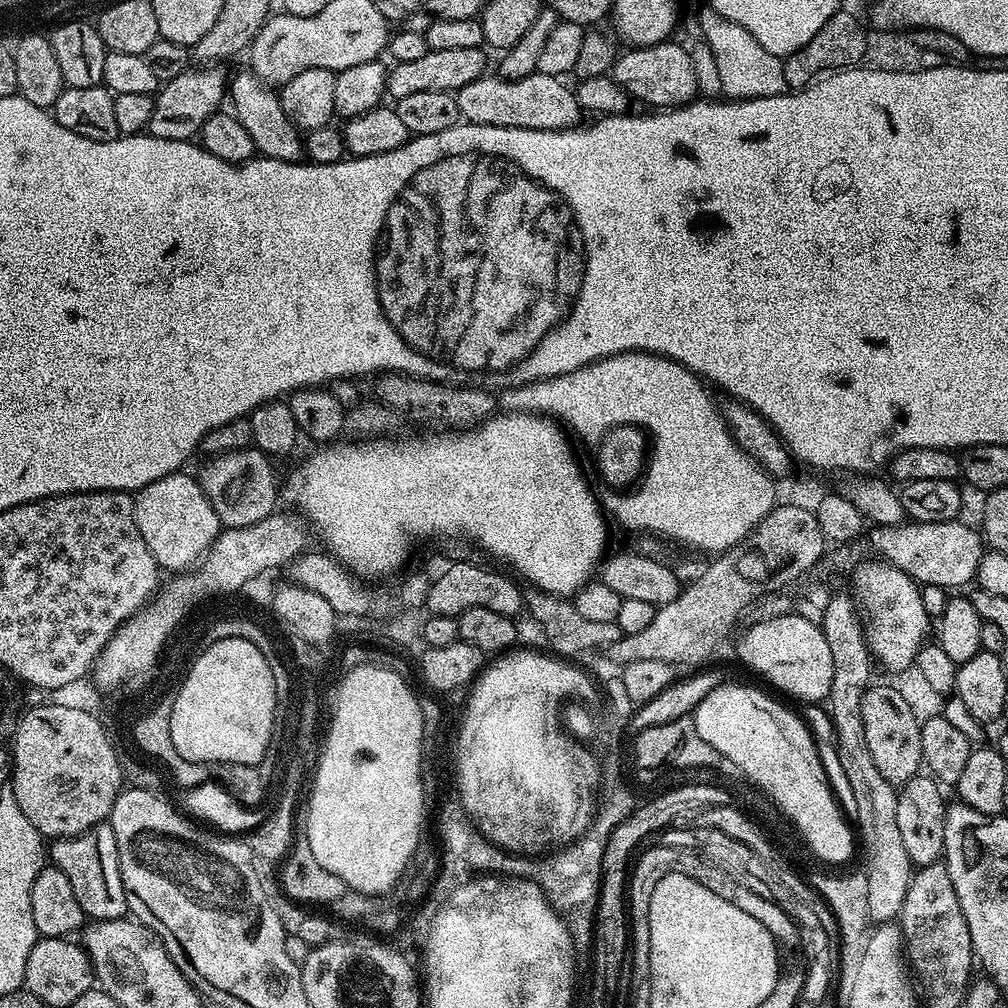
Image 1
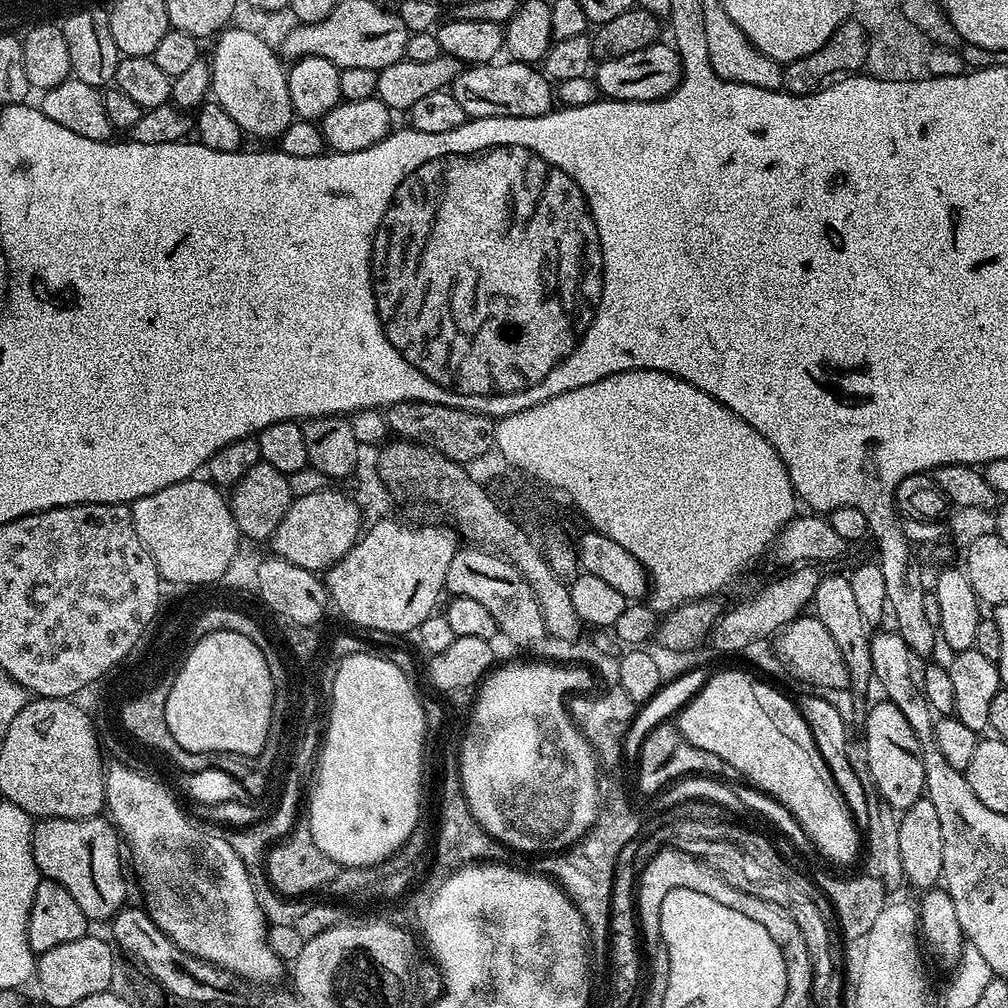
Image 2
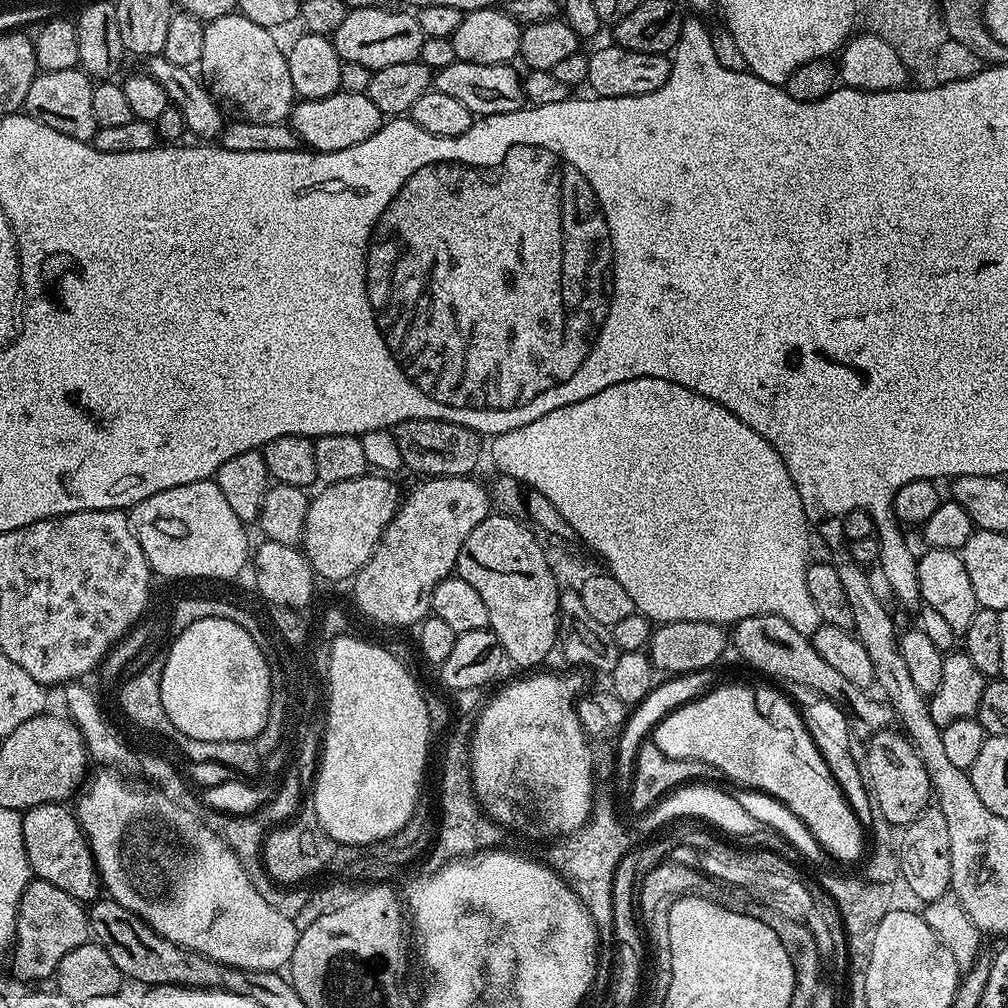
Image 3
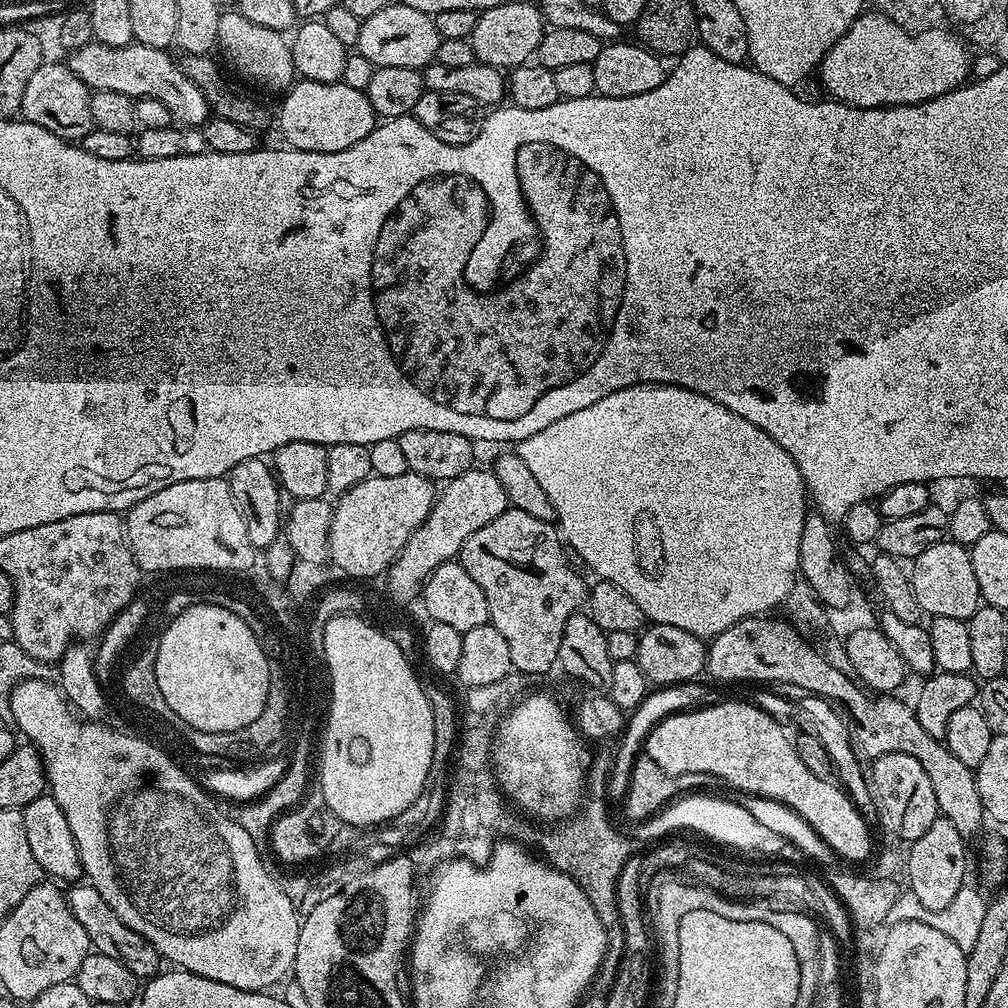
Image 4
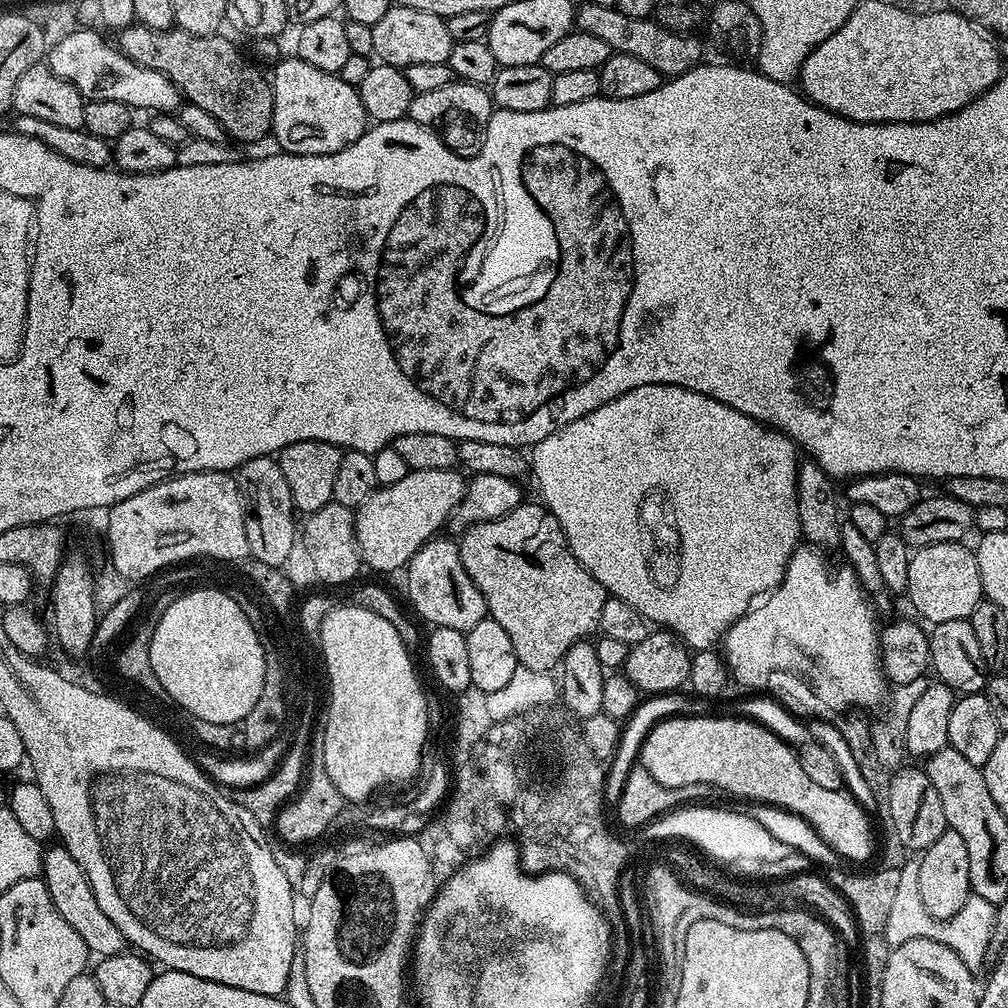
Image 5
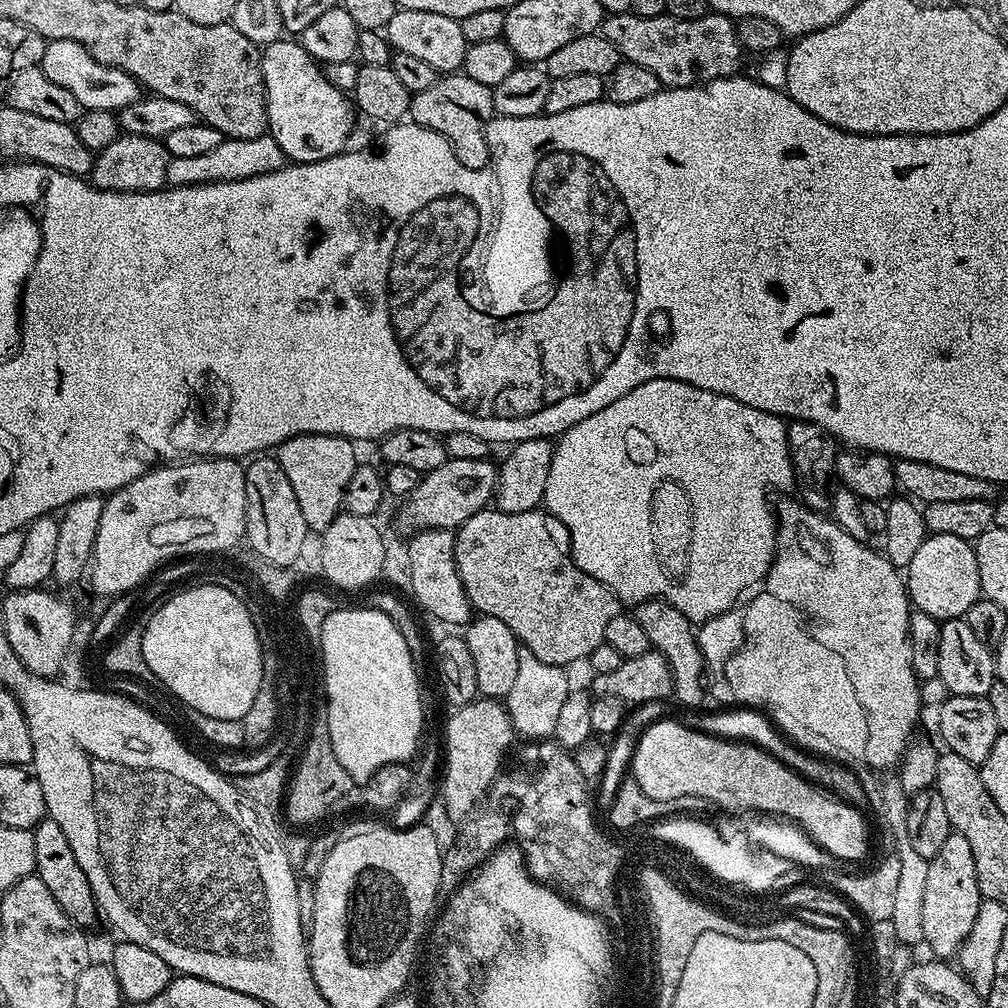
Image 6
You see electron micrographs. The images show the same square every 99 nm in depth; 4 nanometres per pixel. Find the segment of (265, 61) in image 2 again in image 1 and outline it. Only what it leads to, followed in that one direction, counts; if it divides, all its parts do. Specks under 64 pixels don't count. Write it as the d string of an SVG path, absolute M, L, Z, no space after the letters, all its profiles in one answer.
M245 70L240 73L236 78L231 79L228 87L228 94L230 102L232 100L233 115L239 118L242 126L246 127L246 132L250 136L251 141L254 142L257 153L269 160L290 161L297 163L303 157L303 137L299 129L292 123L292 120L282 110L279 95L269 86L264 84L260 79L255 76L255 73Z

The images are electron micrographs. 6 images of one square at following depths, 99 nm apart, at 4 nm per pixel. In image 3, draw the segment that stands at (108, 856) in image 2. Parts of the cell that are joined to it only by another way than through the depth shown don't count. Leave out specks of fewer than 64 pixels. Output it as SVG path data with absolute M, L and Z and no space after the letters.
M67 803L43 804L27 809L22 815L22 842L26 846L28 865L32 867L32 875L37 880L50 882L50 886L58 886L58 890L66 890L70 898L81 902L92 902L101 895L100 871L96 869L96 859L88 838L76 821L76 813Z

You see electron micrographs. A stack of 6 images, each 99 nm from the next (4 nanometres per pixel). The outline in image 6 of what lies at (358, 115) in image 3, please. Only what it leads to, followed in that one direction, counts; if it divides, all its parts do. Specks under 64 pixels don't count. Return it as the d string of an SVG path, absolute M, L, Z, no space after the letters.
M281 38L272 44L268 44L262 48L262 55L260 58L260 65L262 66L262 78L264 79L264 89L266 90L266 102L268 103L268 132L278 142L278 146L283 150L285 157L289 161L298 164L309 164L310 162L318 162L325 160L331 156L338 156L341 152L349 147L348 135L352 132L352 112L354 116L354 104L351 99L342 90L338 90L336 86L331 85L330 81L324 74L324 69L317 61L313 60L312 56L306 49L303 43L296 38Z

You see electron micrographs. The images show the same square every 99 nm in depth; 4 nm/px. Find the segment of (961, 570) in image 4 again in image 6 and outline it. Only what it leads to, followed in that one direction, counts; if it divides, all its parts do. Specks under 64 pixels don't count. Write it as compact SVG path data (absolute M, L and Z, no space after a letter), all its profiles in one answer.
M928 534L908 564L906 583L915 611L930 614L930 618L941 622L964 617L982 596L975 547L967 540L954 538L954 534Z

